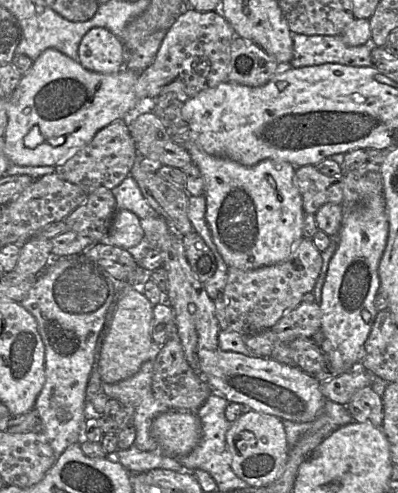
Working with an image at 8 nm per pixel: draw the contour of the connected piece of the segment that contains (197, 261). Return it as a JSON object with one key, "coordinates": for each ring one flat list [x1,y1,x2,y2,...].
{"coordinates":[[193,231,182,237,187,261,198,281,204,284,216,271,216,260,202,237]]}

